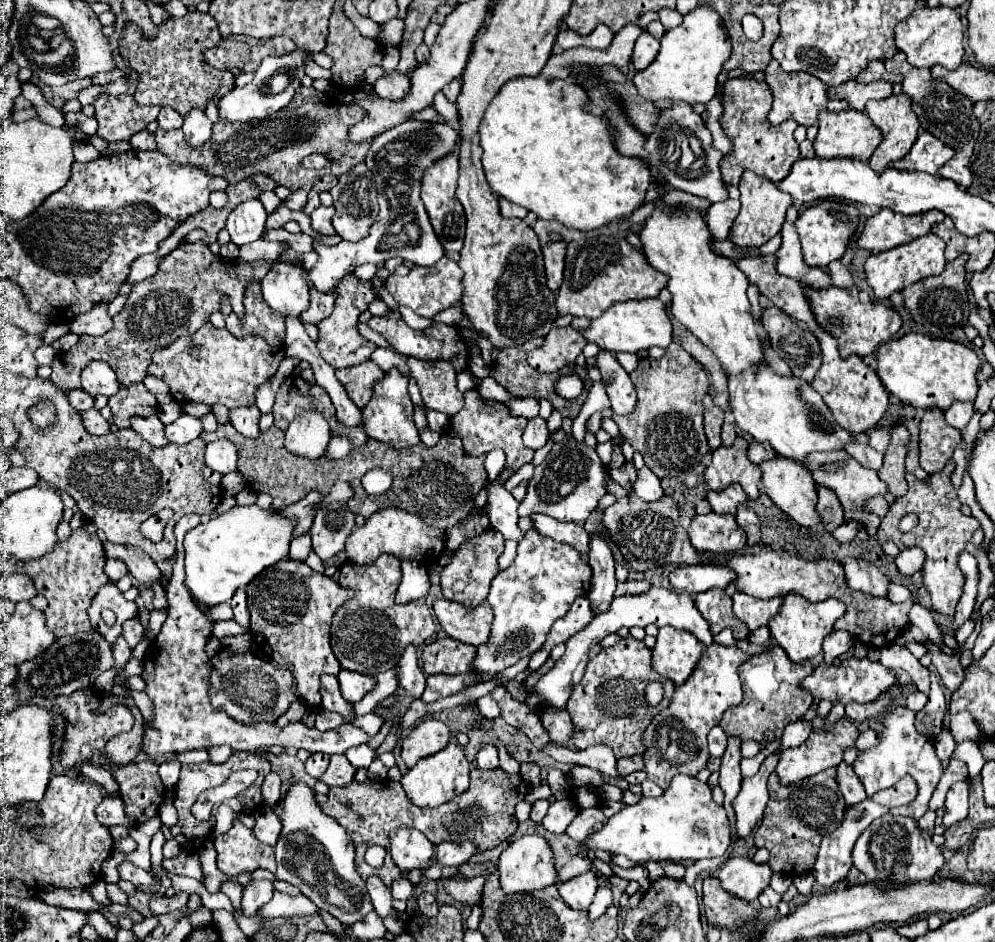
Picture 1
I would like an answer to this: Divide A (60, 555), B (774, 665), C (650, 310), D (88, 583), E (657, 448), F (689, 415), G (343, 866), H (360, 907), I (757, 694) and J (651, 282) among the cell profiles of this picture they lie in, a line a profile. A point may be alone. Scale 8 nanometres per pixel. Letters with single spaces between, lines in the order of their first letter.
A D
B I
C
E F
G H
J

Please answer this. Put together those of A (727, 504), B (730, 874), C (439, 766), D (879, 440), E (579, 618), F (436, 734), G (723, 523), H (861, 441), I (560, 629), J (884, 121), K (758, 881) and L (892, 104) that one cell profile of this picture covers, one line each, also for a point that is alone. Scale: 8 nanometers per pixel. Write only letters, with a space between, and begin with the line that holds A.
A
B K
C
D
E I
F
G
H
J L

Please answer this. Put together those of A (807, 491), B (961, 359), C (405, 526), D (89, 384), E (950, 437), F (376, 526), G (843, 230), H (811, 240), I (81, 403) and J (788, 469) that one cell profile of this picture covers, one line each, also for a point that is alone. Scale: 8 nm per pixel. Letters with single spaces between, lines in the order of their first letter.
A J
B
C F
D
E
G H
I

